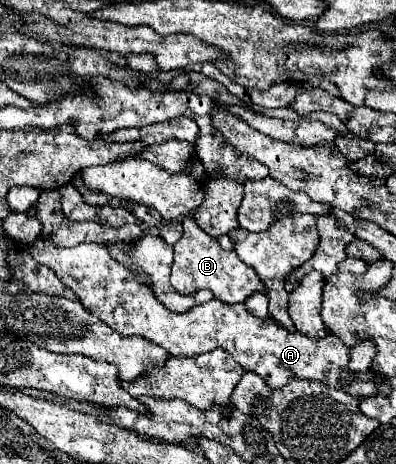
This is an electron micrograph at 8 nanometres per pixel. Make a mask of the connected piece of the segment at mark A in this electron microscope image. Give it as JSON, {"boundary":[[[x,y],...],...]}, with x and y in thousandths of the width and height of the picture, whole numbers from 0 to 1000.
{"boundary":[[[98,513],[73,530],[76,550],[104,571],[114,571],[139,584],[149,606],[159,606],[199,644],[199,653],[235,679],[245,679],[265,700],[275,700],[285,713],[295,713],[311,726],[361,726],[376,731],[396,744],[407,744],[422,761],[432,765],[497,765],[497,761],[523,761],[538,752],[573,752],[573,761],[624,800],[649,804],[679,834],[705,838],[715,834],[735,813],[765,813],[775,821],[816,821],[821,830],[856,830],[866,795],[876,795],[876,761],[881,748],[871,748],[851,726],[816,726],[816,731],[785,731],[765,726],[760,718],[725,718],[694,688],[654,688],[634,679],[614,653],[598,657],[573,657],[553,644],[533,644],[513,657],[497,657],[467,675],[437,675],[427,670],[386,631],[386,619],[371,610],[376,593],[371,588],[346,588],[306,571],[295,558],[280,554],[275,537],[265,524],[210,524],[179,537],[146,532]]]}

